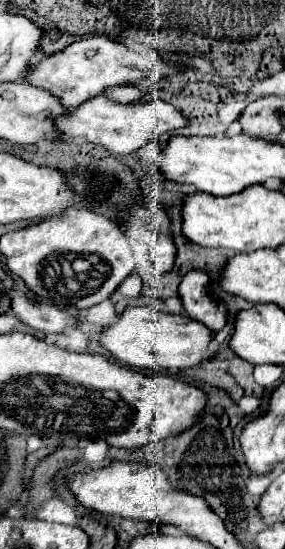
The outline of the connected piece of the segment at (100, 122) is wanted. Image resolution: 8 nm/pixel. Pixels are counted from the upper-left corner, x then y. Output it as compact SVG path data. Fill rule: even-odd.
M100 95L80 105L80 109L70 109L66 117L56 119L56 127L66 137L84 137L114 155L130 155L144 145L156 145L162 135L178 135L184 127L188 127L188 119L180 109L160 99L150 103L118 103Z

